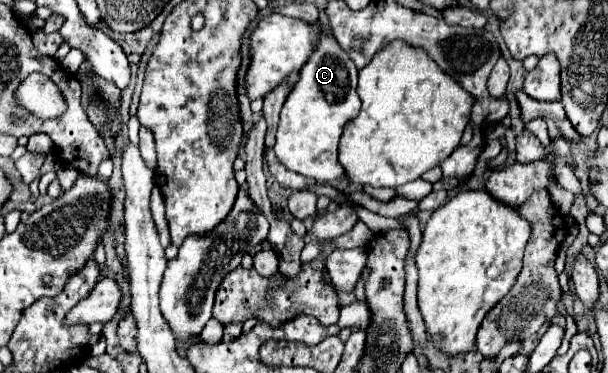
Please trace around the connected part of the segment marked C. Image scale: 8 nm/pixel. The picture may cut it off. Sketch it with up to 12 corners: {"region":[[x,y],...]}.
{"region":[[322,32],[290,90],[276,158],[344,176],[338,140],[360,112],[358,68]]}

